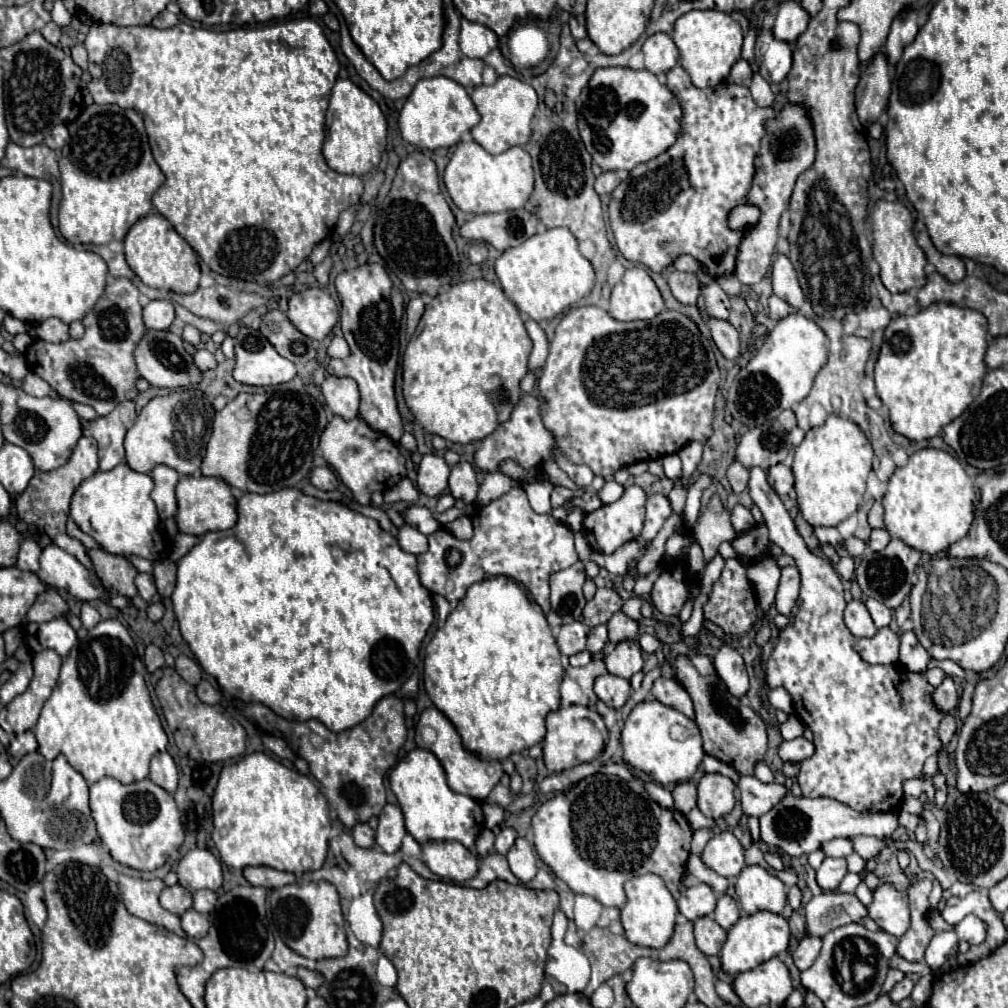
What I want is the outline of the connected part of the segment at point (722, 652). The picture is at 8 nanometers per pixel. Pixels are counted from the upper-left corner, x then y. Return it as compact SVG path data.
M704 621L704 627L708 633L716 635L722 641L722 647L718 649L718 653L712 659L718 677L724 681L724 685L728 687L728 691L734 697L738 697L738 699L744 697L748 693L748 673L744 669L744 661L742 661L740 653L728 645L728 641L726 641L728 637L722 633L722 629L718 625Z

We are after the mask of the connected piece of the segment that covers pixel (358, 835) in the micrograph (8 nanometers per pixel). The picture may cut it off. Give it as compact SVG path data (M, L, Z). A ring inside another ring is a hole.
M356 823L350 829L350 835L358 847L372 847L374 845L374 831L368 823Z

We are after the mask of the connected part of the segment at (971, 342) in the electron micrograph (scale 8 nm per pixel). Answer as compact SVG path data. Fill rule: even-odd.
M948 301L932 303L916 315L898 315L890 321L874 367L874 381L878 397L890 409L890 423L896 433L908 437L910 441L924 441L938 435L944 425L962 415L970 401L978 397L986 375L984 355L988 347L987 337L988 321L982 313Z

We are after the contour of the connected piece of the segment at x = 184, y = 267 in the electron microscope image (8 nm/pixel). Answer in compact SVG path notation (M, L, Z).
M160 213L146 215L136 221L124 237L124 253L132 271L150 287L174 293L194 293L200 281L200 265L194 249L176 233Z

